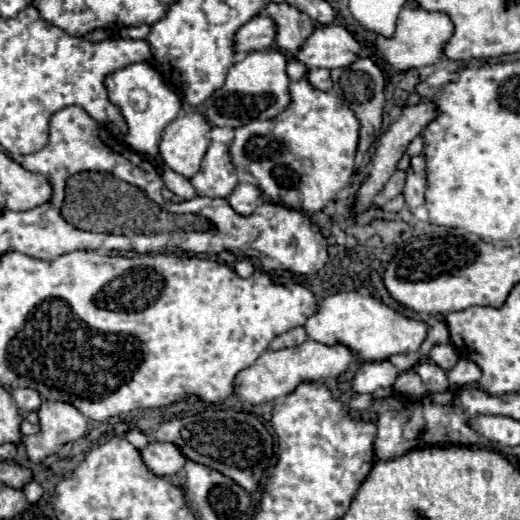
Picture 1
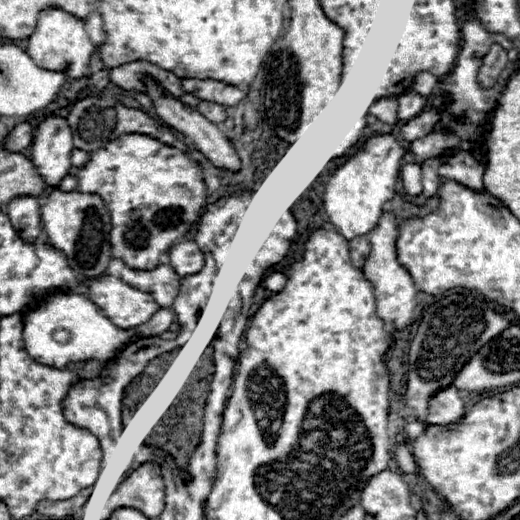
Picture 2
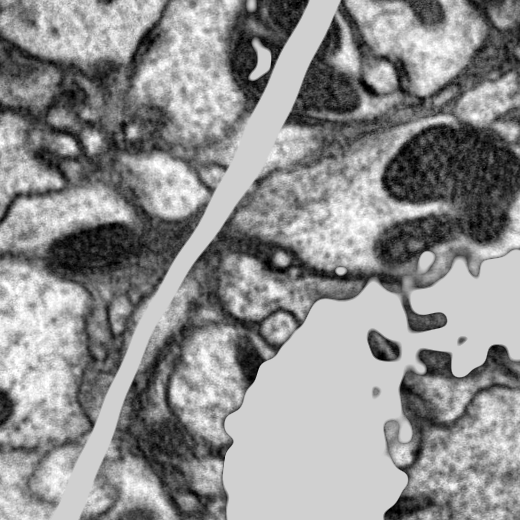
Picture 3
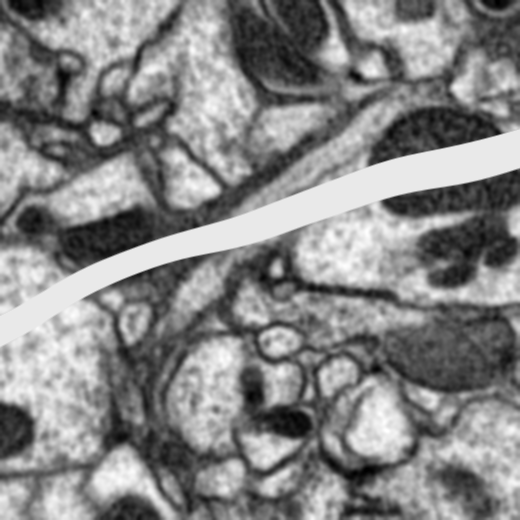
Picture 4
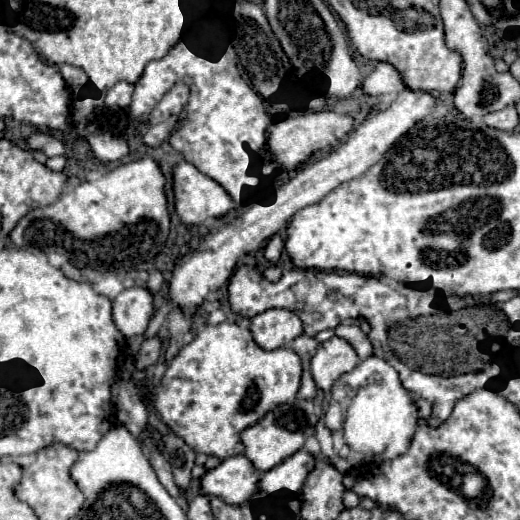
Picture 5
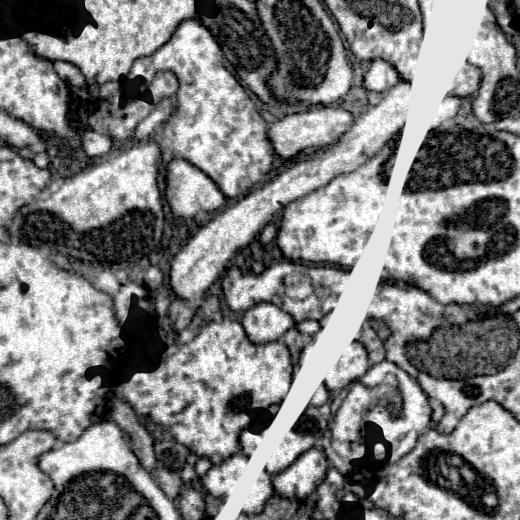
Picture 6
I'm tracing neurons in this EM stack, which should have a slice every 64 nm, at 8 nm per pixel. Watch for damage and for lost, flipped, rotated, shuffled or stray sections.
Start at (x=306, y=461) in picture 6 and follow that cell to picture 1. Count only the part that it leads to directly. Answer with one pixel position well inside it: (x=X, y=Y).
(x=257, y=34)

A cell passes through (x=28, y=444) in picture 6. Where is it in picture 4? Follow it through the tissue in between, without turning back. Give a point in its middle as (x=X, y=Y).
(x=59, y=506)

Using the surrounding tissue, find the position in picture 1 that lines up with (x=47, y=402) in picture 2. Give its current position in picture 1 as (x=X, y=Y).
(x=73, y=93)

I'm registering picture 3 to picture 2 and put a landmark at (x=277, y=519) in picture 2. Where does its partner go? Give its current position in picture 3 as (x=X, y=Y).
(x=516, y=207)

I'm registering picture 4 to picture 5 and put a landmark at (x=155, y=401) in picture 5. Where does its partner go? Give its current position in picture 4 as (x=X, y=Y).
(x=158, y=410)

